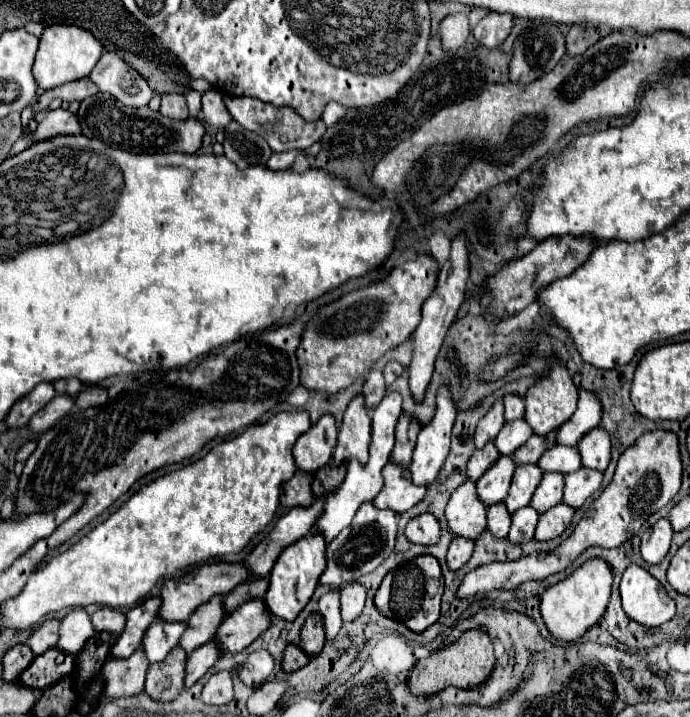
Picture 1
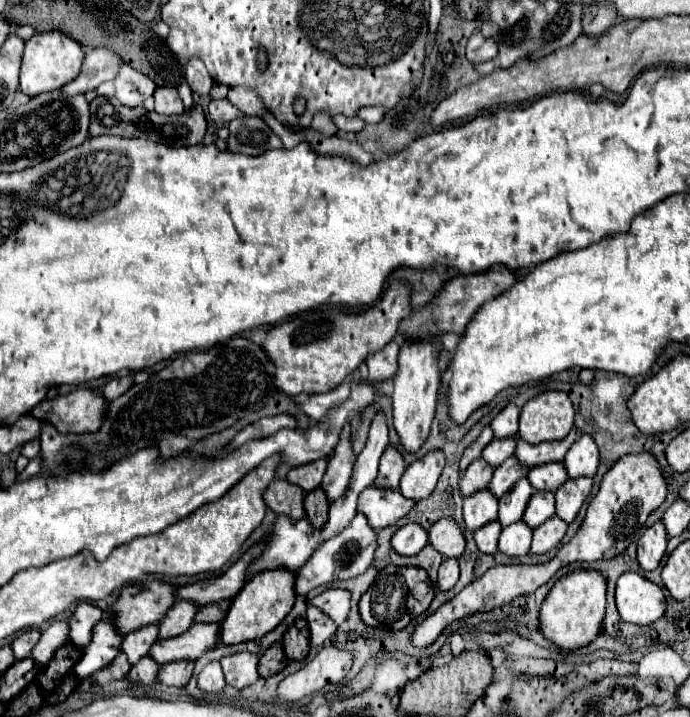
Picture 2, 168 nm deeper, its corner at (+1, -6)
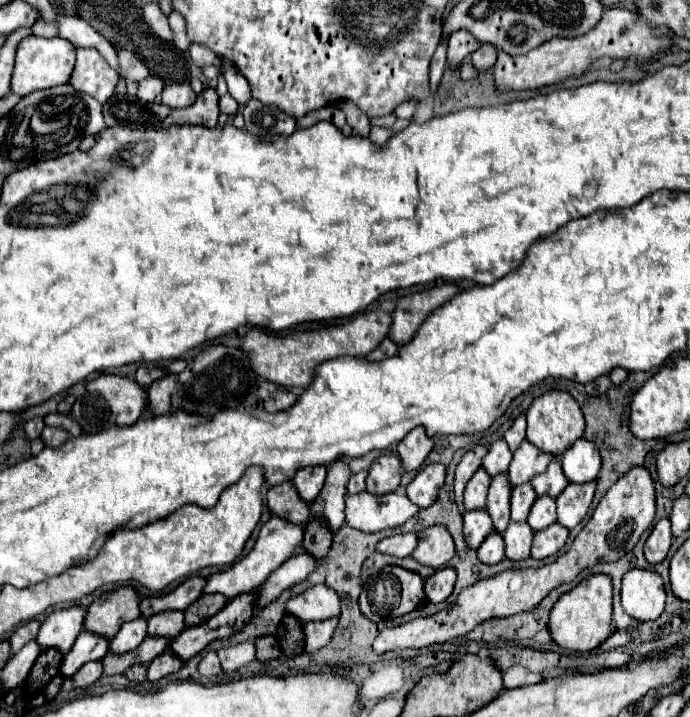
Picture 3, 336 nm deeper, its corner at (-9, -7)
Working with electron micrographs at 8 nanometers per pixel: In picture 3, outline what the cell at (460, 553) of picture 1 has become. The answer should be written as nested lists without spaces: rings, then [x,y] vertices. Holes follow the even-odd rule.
[[[440,568],[440,570],[436,570],[432,576],[428,576],[424,580],[426,600],[434,602],[434,604],[444,602],[452,594],[454,582],[456,582],[456,572],[452,568]]]

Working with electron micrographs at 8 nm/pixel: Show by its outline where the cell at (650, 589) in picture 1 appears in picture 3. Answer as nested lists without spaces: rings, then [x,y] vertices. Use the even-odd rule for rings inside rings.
[[[628,570],[622,578],[622,608],[636,620],[656,620],[666,602],[664,584],[658,572]]]

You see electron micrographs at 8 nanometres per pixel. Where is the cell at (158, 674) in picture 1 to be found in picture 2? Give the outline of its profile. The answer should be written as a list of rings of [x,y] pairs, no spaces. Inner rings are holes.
[[[146,655],[144,659],[140,659],[136,665],[132,665],[128,679],[132,683],[144,683],[144,685],[152,685],[156,683],[156,675],[160,671],[160,665],[154,663],[154,659],[150,655]]]

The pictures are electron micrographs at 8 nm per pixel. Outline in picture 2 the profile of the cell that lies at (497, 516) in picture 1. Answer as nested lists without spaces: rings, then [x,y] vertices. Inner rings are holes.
[[[492,521],[492,523],[486,523],[484,527],[480,527],[480,531],[476,531],[476,535],[474,535],[478,549],[482,553],[496,553],[500,531],[502,531],[502,525],[498,521]]]

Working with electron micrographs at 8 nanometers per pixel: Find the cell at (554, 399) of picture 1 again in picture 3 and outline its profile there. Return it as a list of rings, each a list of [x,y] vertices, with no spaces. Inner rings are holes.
[[[550,390],[536,398],[532,406],[526,412],[528,418],[528,430],[526,438],[532,442],[538,450],[552,454],[552,456],[562,456],[578,438],[584,436],[584,416],[576,400],[562,390]]]

